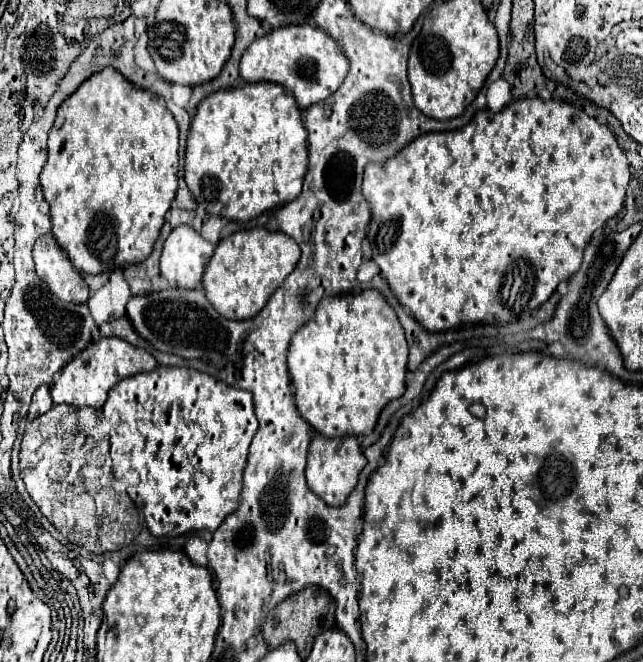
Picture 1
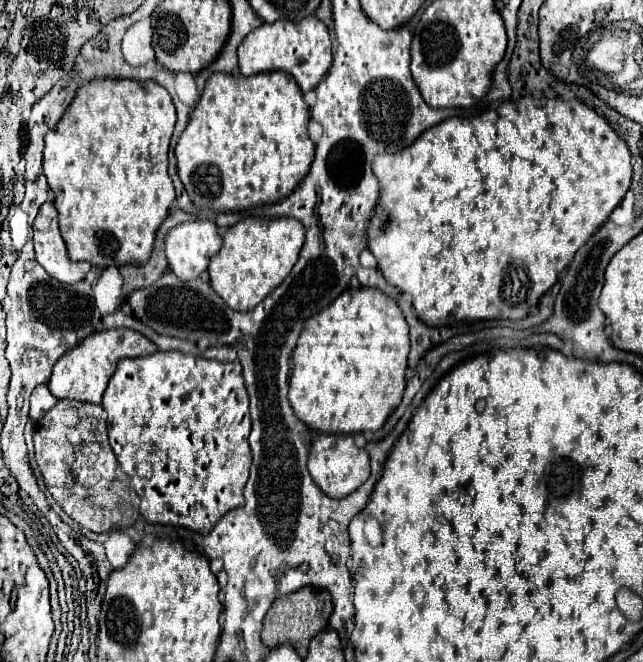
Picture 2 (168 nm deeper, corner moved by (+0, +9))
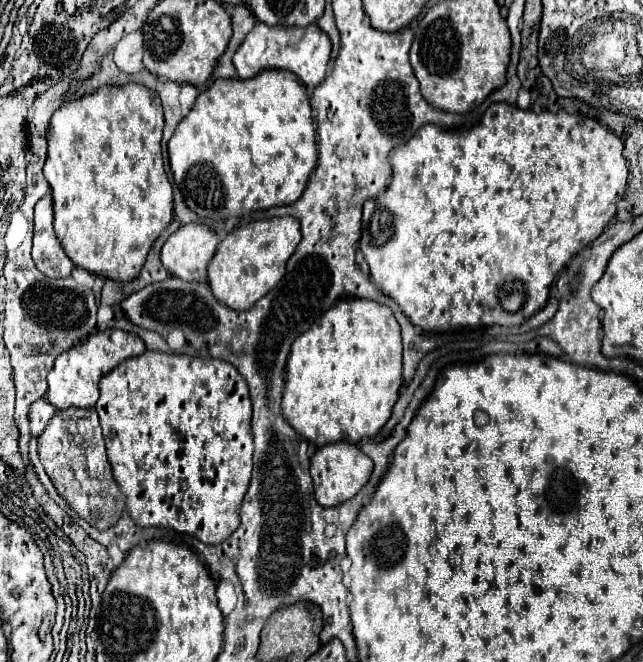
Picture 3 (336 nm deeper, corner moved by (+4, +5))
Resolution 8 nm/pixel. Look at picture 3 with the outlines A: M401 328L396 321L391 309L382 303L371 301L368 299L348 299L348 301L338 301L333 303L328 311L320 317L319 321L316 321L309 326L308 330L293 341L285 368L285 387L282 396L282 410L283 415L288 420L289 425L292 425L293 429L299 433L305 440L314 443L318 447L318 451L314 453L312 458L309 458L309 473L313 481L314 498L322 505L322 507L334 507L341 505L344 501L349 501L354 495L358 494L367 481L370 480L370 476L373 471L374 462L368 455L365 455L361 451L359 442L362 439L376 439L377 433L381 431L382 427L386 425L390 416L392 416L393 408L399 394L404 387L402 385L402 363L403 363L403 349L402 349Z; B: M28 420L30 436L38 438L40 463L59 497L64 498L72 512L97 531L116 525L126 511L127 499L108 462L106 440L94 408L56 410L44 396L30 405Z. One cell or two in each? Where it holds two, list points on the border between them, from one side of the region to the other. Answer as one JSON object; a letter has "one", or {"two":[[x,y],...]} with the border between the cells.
{"A":{"two":[[358,444],[343,440],[323,444],[318,448]]},"B":{"two":[[57,410],[47,420],[38,437]]}}

